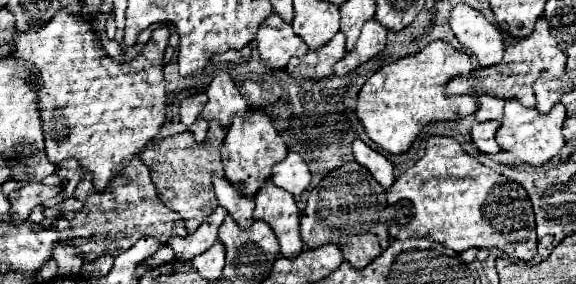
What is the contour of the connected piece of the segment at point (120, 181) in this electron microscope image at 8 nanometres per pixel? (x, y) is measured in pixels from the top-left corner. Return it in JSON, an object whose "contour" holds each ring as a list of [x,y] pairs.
{"contour":[[[134,157],[130,165],[110,183],[104,193],[94,193],[84,201],[84,209],[78,213],[68,213],[64,219],[74,231],[72,245],[78,249],[78,255],[84,261],[92,261],[100,255],[120,255],[130,249],[142,237],[154,237],[162,245],[168,245],[172,237],[184,237],[186,227],[178,213],[168,209],[156,195],[156,187],[150,179],[148,167]]]}

